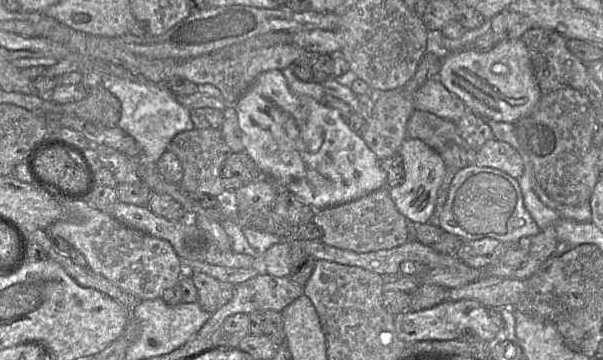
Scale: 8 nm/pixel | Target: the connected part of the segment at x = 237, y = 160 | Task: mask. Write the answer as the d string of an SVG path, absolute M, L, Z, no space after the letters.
M245 151L232 152L221 166L221 179L227 195L261 177L262 173Z

